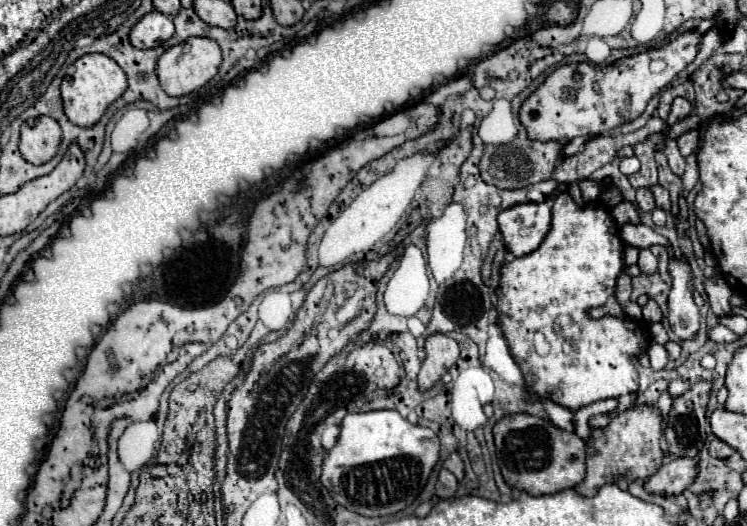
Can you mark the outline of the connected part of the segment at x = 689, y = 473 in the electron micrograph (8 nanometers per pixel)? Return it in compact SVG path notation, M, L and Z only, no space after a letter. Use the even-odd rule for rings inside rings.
M669 458L663 466L645 482L645 488L655 494L677 496L687 490L699 474L699 466L695 458Z

